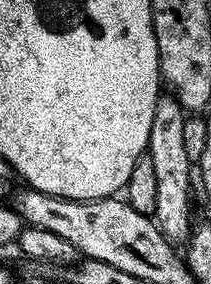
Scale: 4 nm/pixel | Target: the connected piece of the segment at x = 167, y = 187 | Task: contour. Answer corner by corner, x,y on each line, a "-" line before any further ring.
161,95
154,107
154,123
150,123
150,139
146,150
150,163
154,163
156,182
158,182
154,220
173,243
187,242
190,232
188,200
192,197
192,181
194,185
194,163
186,159
182,140
184,138
182,123
185,116
185,109
177,103
175,97

